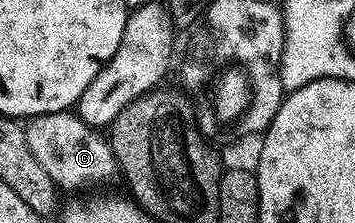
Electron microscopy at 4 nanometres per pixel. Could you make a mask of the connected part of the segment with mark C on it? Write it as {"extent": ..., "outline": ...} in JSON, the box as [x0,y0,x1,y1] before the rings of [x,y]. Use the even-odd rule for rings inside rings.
{"extent":[25,112,119,190],"outline":[[[77,112],[49,113],[29,118],[25,122],[26,138],[32,155],[40,162],[40,167],[52,175],[59,190],[82,189],[85,185],[98,185],[119,172],[118,160],[110,150],[110,142],[102,137],[97,128],[85,125]]]}

